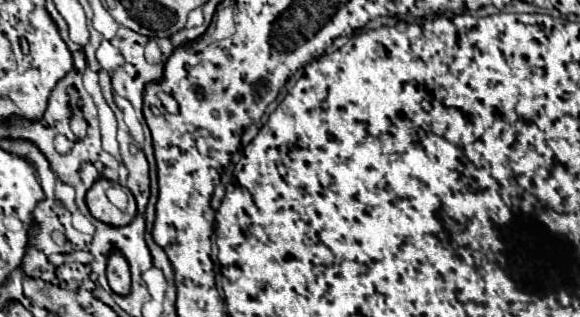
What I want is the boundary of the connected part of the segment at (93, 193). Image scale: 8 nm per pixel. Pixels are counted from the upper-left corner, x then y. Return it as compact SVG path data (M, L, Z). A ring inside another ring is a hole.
M99 179L95 181L95 185L87 191L85 195L85 203L89 207L89 213L93 219L105 223L105 225L127 225L135 213L137 213L137 207L135 207L135 199L131 195L131 191L127 191L129 195L129 209L125 213L121 213L115 205L109 203L109 199L105 197L105 191L111 187L113 183L107 181L107 179Z

